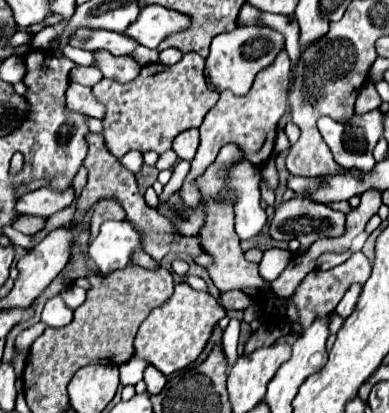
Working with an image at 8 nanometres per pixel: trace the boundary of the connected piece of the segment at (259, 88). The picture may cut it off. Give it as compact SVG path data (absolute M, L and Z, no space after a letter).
M287 51L279 53L275 59L275 65L271 69L263 69L259 77L255 77L255 83L251 91L243 97L235 97L231 91L223 91L221 99L217 105L205 115L199 131L201 131L201 145L197 149L195 159L191 161L191 171L185 177L181 189L179 189L179 199L185 209L197 209L201 201L201 191L195 187L195 179L205 173L205 169L217 159L217 153L223 145L233 143L239 147L243 157L257 169L263 169L267 159L273 153L275 145L275 133L277 133L277 123L281 115L285 113L287 107L287 91L289 91L289 57Z

